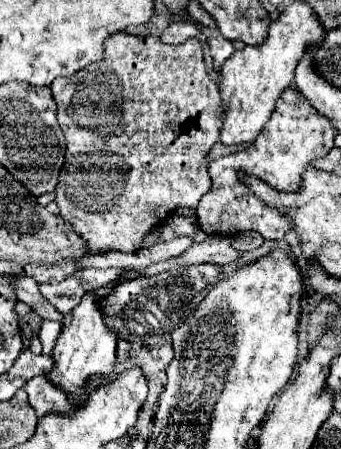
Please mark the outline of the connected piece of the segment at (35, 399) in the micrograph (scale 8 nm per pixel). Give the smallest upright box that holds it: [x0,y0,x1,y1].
[23,375,73,417]

